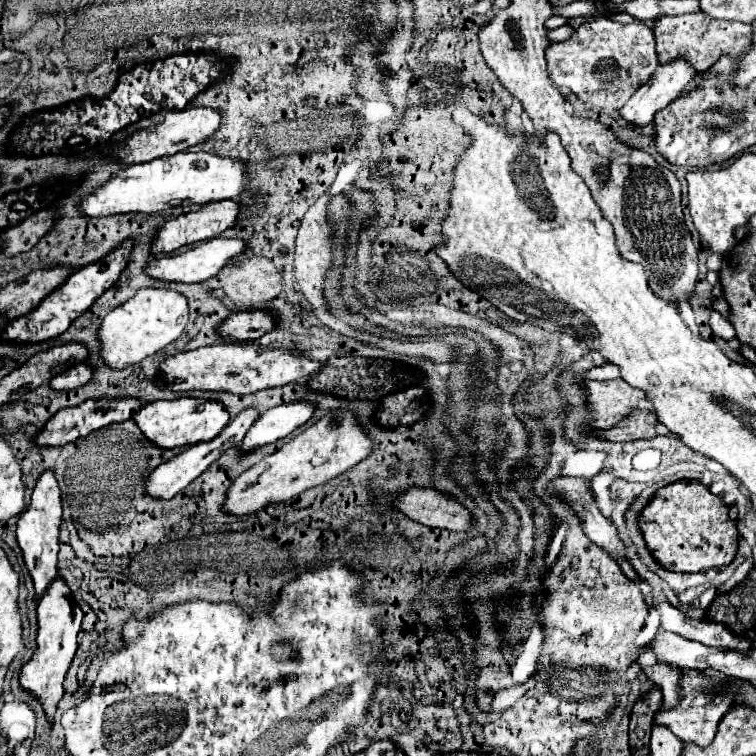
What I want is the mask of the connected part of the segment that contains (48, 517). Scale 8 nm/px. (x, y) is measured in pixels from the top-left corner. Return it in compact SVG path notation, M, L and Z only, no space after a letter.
M46 470L40 474L36 488L32 492L32 500L28 510L18 520L18 544L24 552L24 562L28 566L28 572L34 580L36 598L42 596L42 592L48 588L48 584L58 574L58 534L60 534L60 522L62 522L62 496L60 486L54 476L54 470Z

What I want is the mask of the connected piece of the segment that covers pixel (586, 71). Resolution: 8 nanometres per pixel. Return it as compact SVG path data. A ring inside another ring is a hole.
M596 18L582 24L572 38L552 44L546 52L548 72L558 88L574 92L582 102L596 110L620 110L658 66L656 38L644 24L622 24Z

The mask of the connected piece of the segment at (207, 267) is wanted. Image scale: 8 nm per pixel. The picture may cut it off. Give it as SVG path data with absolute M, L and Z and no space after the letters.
M210 238L196 248L174 258L166 256L160 262L148 266L148 274L160 280L176 282L204 282L214 278L232 258L248 250L248 242L240 238Z

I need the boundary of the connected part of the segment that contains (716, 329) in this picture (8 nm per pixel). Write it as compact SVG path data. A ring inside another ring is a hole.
M712 310L710 328L712 328L712 332L714 332L716 336L720 336L720 338L724 338L724 340L732 340L732 338L734 338L734 328L732 328L732 324L730 324L726 318L722 318L716 310Z

